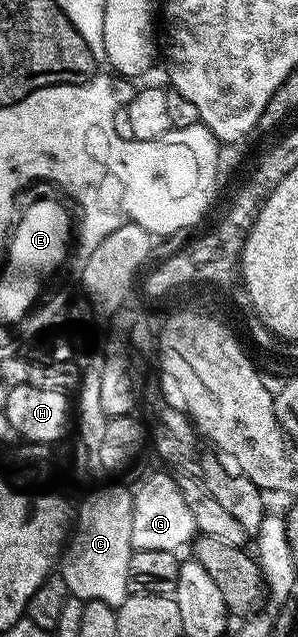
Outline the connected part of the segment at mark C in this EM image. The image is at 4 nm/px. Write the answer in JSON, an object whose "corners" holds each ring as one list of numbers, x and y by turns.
{"corners":[[100,485,80,505,74,528,58,562,58,575,66,583,69,594,78,600,101,601,110,606,122,604,129,595,128,568,134,552,133,494,120,485]]}

